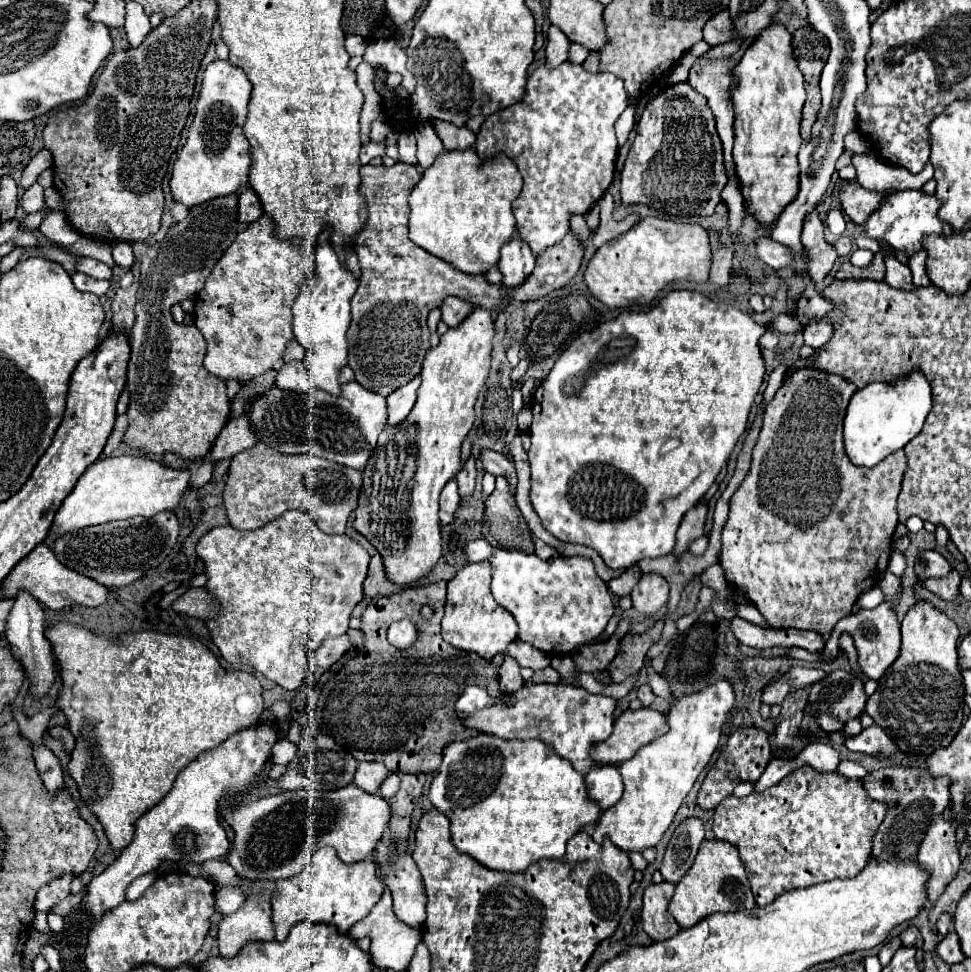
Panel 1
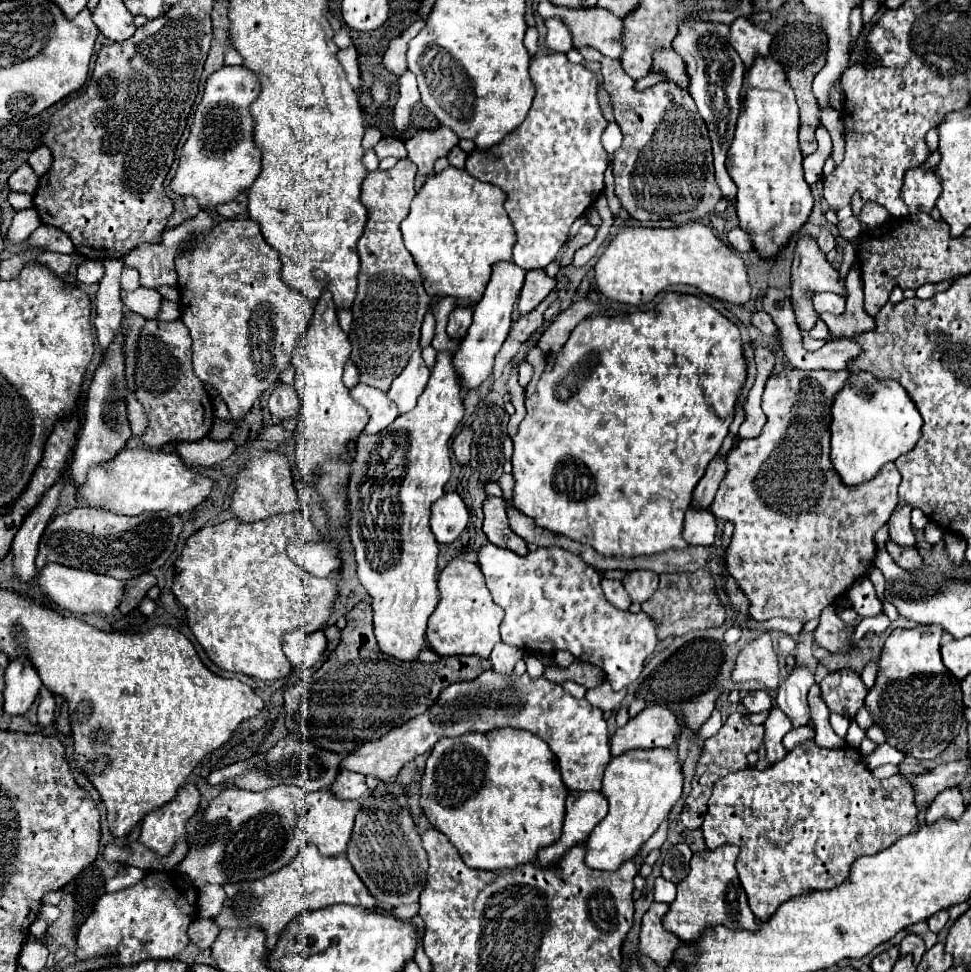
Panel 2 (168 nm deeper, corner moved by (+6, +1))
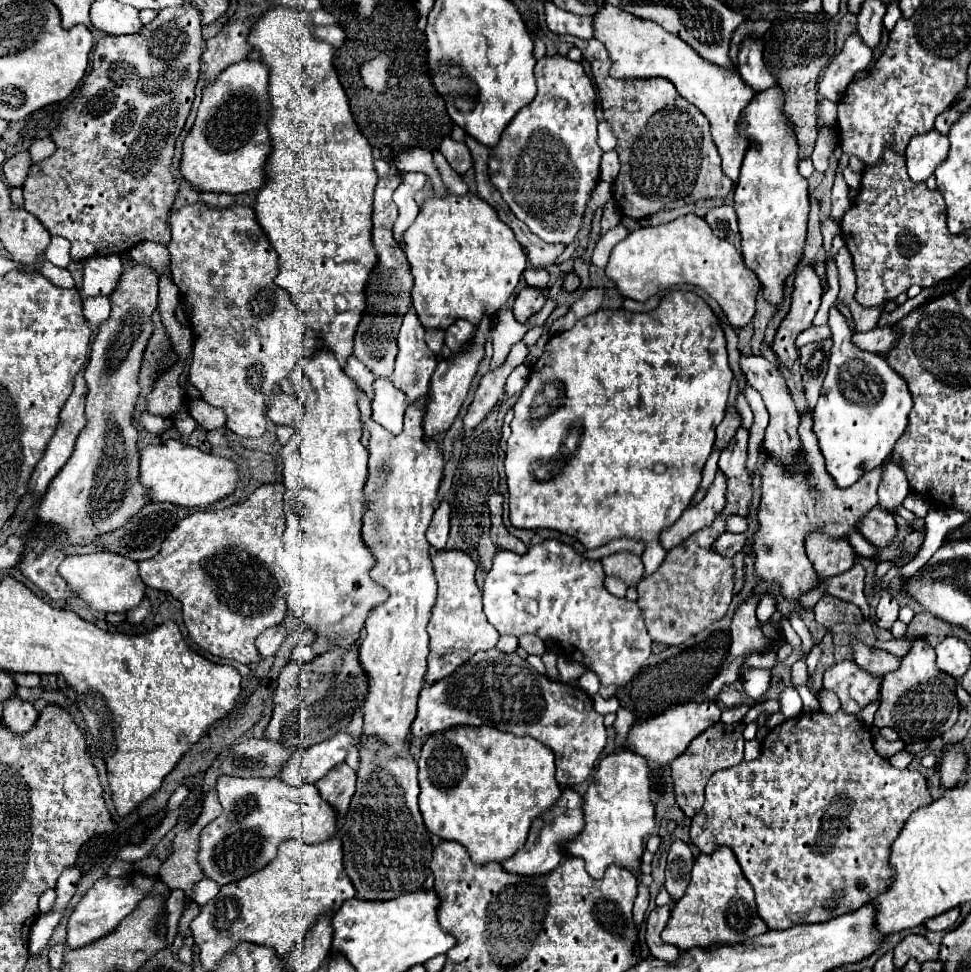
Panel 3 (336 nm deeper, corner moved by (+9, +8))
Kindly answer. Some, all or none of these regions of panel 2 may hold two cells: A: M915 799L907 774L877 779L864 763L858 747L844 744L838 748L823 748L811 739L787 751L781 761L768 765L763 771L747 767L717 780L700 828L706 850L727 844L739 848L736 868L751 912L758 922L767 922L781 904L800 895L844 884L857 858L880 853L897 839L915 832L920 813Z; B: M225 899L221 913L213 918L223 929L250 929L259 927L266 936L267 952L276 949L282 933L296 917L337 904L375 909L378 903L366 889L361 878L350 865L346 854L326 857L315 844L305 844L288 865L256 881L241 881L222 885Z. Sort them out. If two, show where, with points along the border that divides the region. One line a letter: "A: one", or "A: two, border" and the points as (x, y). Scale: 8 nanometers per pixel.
A: one
B: one

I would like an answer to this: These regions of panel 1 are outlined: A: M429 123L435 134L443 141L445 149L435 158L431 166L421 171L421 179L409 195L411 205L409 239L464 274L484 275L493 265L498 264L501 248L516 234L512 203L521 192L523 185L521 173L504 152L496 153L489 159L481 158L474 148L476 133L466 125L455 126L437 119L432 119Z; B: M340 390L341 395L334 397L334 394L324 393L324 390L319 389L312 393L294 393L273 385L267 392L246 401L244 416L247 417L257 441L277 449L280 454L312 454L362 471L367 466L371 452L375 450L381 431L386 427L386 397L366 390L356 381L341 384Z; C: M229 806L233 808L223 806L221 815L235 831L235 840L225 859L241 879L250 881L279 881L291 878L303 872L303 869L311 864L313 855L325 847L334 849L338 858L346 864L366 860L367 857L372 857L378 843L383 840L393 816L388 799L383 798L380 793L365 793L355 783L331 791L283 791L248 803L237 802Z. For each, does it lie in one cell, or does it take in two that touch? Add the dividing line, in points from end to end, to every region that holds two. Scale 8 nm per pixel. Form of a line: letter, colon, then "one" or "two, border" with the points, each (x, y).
A: two, border (473, 146), (469, 145), (463, 149), (445, 149)
B: one
C: one

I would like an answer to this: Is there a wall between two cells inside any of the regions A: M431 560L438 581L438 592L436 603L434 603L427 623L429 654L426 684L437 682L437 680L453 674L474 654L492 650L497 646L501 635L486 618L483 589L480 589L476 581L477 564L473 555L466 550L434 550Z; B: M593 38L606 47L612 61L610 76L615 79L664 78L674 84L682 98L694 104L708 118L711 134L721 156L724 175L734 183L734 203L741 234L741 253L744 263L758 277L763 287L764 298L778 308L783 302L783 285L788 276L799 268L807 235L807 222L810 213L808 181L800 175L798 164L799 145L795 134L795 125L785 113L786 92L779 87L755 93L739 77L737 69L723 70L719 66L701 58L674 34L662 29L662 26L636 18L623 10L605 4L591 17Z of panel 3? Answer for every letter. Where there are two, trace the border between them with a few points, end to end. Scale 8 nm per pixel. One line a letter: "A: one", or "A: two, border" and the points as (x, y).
A: one
B: two, border (755, 93), (741, 110), (736, 125), (736, 132), (748, 142), (734, 184)

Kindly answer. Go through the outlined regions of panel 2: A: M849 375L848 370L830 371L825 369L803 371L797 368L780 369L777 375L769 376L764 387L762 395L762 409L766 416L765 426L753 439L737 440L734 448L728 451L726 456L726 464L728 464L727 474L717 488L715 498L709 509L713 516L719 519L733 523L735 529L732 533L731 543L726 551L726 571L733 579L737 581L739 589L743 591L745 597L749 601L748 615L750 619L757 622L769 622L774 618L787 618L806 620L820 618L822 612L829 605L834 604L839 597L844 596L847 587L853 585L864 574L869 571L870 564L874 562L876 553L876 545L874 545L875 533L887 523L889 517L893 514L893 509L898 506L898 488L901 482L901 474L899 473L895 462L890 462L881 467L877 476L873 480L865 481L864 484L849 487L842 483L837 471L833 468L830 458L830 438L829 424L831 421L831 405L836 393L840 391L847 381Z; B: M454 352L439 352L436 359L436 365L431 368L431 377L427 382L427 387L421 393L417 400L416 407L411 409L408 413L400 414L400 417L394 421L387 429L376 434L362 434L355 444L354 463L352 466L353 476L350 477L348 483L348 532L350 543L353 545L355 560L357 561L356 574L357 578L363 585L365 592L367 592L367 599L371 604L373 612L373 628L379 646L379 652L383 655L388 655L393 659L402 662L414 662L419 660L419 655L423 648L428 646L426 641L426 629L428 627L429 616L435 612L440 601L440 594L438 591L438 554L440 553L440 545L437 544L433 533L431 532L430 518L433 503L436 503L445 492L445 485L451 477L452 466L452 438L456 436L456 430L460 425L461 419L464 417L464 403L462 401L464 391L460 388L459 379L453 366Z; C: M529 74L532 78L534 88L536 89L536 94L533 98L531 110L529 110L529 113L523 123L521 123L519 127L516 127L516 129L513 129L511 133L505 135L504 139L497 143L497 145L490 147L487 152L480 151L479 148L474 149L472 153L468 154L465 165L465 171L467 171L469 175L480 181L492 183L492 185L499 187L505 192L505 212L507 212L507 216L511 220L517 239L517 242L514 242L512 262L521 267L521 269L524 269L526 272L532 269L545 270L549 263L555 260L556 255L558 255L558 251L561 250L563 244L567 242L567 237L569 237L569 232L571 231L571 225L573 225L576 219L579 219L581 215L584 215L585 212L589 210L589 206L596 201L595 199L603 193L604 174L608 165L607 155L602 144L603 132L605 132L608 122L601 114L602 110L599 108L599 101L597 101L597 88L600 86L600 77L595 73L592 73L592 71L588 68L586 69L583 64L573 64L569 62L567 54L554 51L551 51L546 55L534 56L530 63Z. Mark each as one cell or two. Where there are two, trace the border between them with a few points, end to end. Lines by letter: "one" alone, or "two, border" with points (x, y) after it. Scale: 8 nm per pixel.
A: one
B: one
C: one

